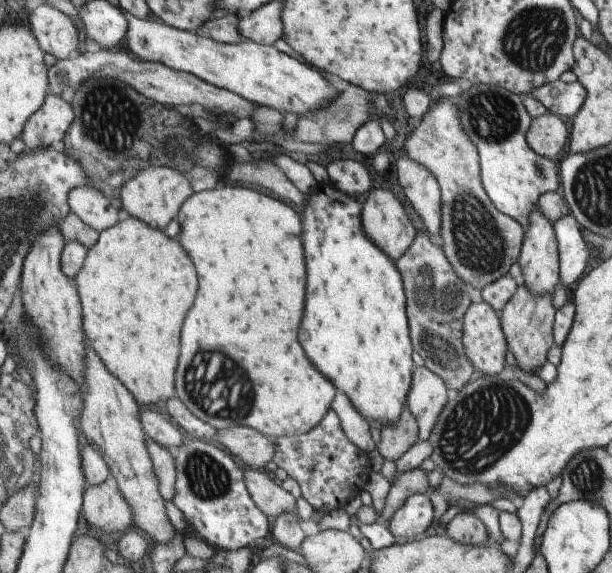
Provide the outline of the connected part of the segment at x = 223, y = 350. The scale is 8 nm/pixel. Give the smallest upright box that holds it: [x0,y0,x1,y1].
[176,186,339,439]

